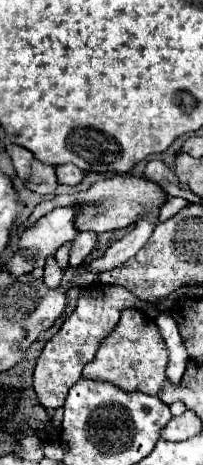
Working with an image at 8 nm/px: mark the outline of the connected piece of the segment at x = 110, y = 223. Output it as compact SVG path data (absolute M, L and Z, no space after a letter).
M114 176L114 178L106 178L106 180L98 180L90 190L86 192L78 192L78 194L70 194L70 196L56 196L48 202L42 202L34 208L30 220L20 226L20 228L28 228L32 226L38 218L42 218L44 214L48 214L50 210L58 208L58 206L72 206L78 204L82 206L78 218L76 218L76 230L92 230L92 232L108 232L108 230L116 230L116 228L126 228L130 224L136 224L142 214L148 214L152 210L156 210L160 204L164 204L168 200L168 194L160 188L160 184L146 180L146 178L136 178L136 176Z

